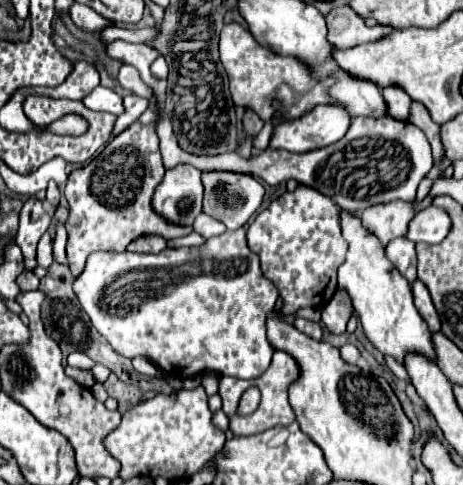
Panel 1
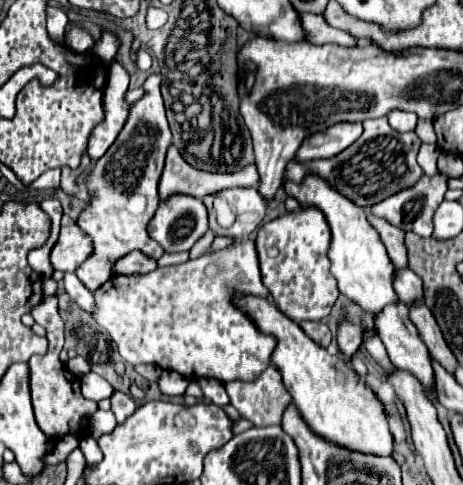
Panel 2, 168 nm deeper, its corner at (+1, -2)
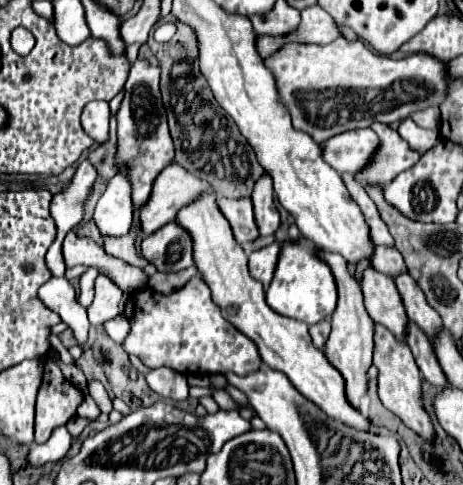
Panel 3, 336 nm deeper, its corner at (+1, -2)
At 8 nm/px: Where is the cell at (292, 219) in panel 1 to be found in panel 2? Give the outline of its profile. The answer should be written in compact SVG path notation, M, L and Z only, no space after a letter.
M301 208L297 212L283 214L259 228L257 252L263 284L271 292L277 308L293 322L323 320L329 316L339 296L335 278L329 272L329 242L331 232L327 228L327 220L323 220L323 214L315 208Z

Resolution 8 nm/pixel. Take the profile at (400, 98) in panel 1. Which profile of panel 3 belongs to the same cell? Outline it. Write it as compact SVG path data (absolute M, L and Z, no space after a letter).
M405 118L399 124L399 134L403 136L403 140L407 140L411 144L411 148L415 148L417 152L427 152L431 150L437 142L439 142L439 132L435 130L425 130L421 126L417 126L411 118Z

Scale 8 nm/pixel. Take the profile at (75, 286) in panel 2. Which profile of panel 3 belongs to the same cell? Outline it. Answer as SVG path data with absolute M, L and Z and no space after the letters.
M115 316L115 318L111 318L109 322L105 322L103 328L105 328L105 332L107 332L115 342L121 342L123 336L127 336L129 324L127 324L127 318L125 318L125 316Z

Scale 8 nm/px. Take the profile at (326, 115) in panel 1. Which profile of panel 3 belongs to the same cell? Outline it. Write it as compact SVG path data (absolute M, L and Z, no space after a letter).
M371 128L349 130L325 140L321 144L321 156L339 174L355 174L359 168L363 168L363 164L367 164L377 144L377 136Z

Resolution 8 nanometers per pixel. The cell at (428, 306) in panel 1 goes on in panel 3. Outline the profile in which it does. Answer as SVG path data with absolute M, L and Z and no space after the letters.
M375 248L375 256L373 256L373 268L379 270L381 274L389 276L389 278L397 278L399 274L407 272L407 266L403 262L403 256L399 254L397 248Z

